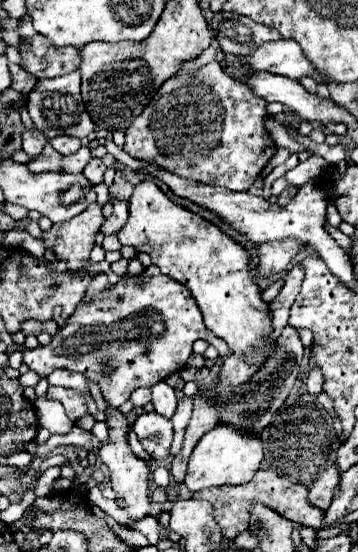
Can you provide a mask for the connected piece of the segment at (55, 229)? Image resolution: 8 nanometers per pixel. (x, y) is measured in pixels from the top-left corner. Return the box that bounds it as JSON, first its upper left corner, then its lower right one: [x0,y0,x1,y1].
[41,202,105,274]

